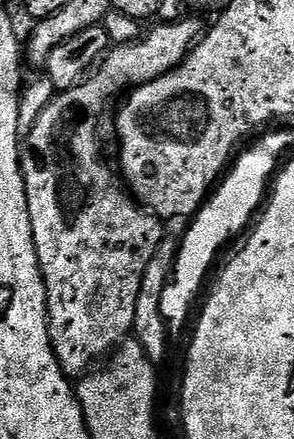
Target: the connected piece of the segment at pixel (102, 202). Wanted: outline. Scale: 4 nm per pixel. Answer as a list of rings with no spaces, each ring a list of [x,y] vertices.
[[[182,16],[177,22],[157,24],[148,34],[149,31],[126,46],[114,45],[88,77],[70,90],[57,92],[35,120],[21,151],[21,171],[25,177],[35,250],[49,301],[49,339],[53,341],[53,350],[61,367],[70,376],[92,371],[133,334],[135,304],[139,300],[143,272],[147,272],[151,256],[155,256],[167,238],[166,223],[153,211],[145,209],[127,189],[118,171],[113,171],[105,163],[101,155],[101,138],[97,135],[101,117],[105,114],[105,102],[116,103],[133,87],[174,70],[201,41],[203,26],[201,28],[197,18]]]

